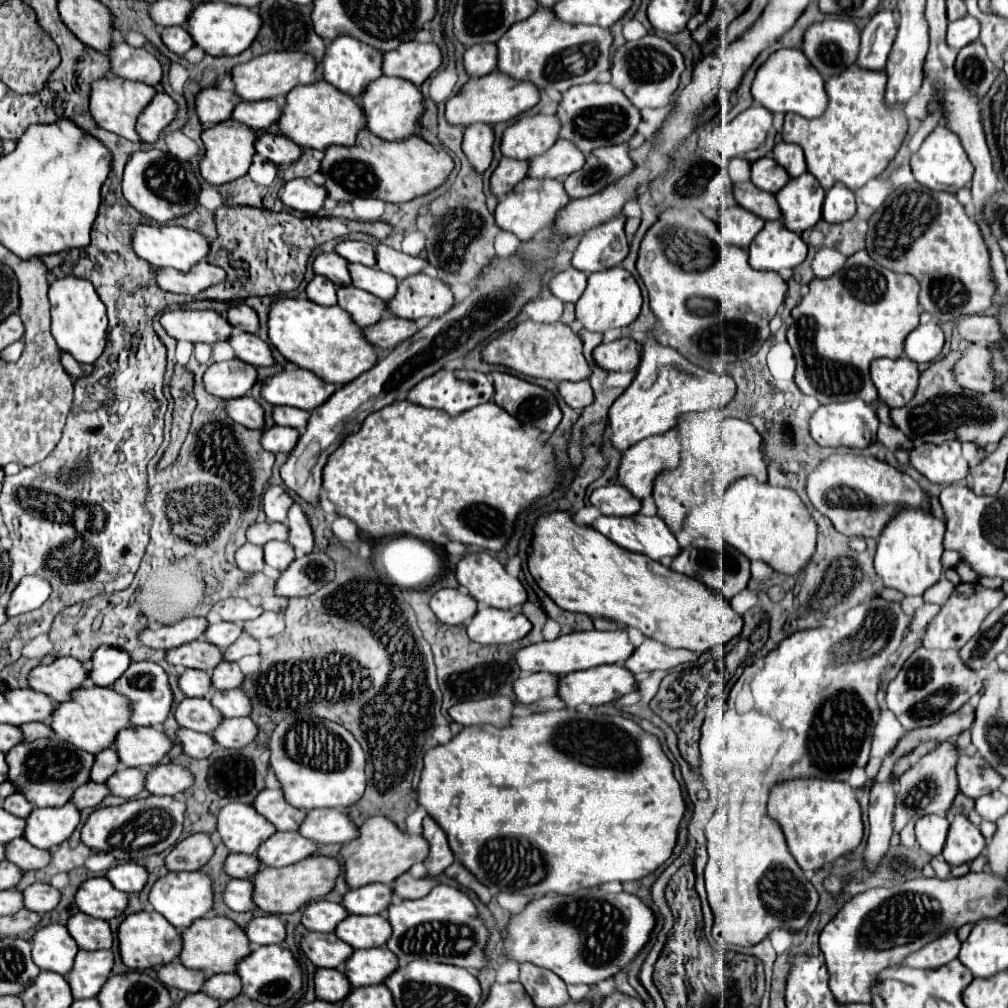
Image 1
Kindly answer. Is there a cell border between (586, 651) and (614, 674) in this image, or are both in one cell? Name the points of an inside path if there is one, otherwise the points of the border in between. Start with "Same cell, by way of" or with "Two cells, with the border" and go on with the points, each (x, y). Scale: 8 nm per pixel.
Two cells, with the border (559, 677), (576, 672), (577, 670), (594, 668), (595, 666), (609, 664), (624, 665)

